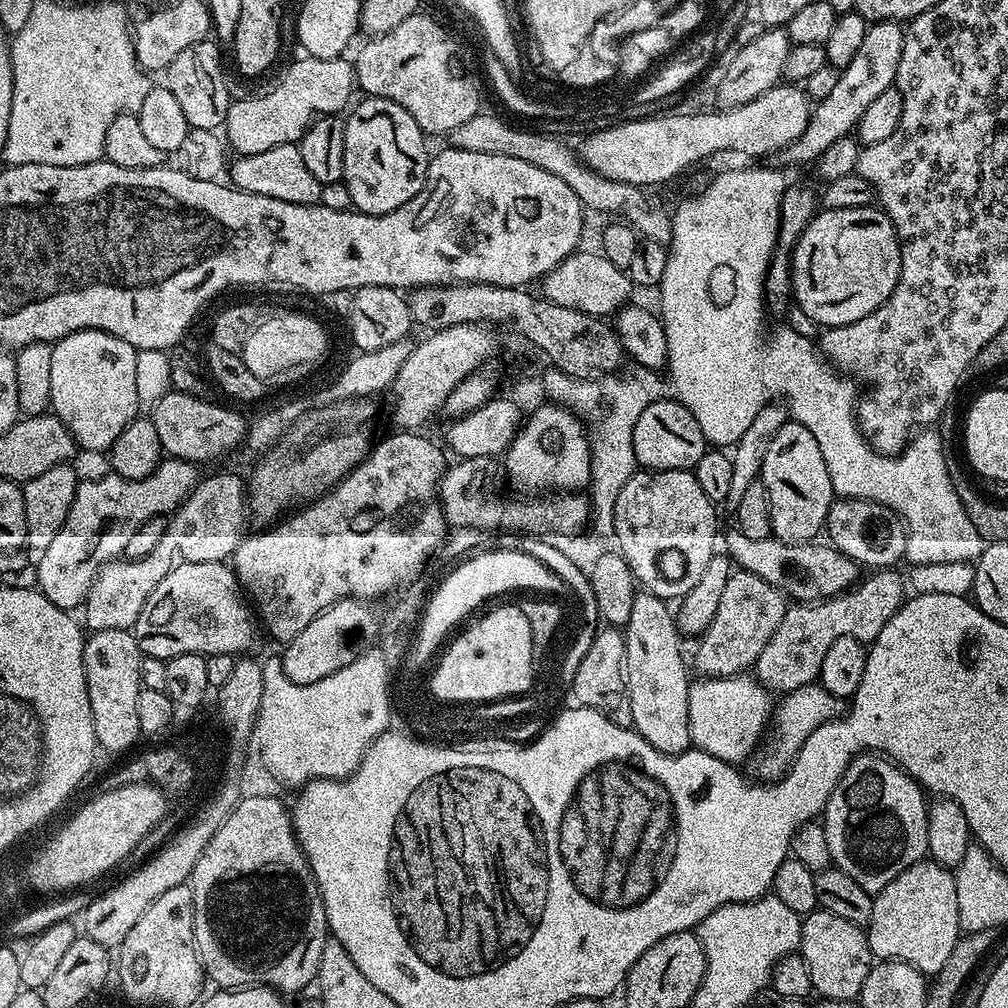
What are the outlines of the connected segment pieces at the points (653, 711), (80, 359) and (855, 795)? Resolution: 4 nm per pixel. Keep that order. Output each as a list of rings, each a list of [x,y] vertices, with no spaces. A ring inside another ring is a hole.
[[[637,591],[633,598],[633,613],[623,629],[624,674],[630,698],[631,727],[667,756],[679,756],[692,743],[688,725],[689,665],[684,665],[680,653],[681,635],[677,631],[669,605],[653,592]]]
[[[87,328],[52,344],[50,358],[51,411],[88,452],[107,453],[112,443],[141,411],[136,384],[137,349],[114,334]]]
[[[872,750],[861,752],[848,764],[848,769],[834,786],[822,813],[832,864],[850,874],[850,878],[854,878],[862,890],[873,894],[880,892],[882,886],[886,886],[886,882],[894,882],[904,868],[925,859],[928,850],[928,806],[924,789],[899,764]]]

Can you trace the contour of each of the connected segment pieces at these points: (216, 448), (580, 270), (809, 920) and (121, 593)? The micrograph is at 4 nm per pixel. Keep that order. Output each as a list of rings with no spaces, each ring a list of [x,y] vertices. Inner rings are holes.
[[[170,390],[150,410],[150,419],[154,422],[154,430],[158,430],[161,449],[169,457],[189,460],[197,466],[226,455],[239,444],[241,447],[246,436],[246,420],[234,409],[202,399],[199,395]]]
[[[577,250],[558,266],[554,266],[554,270],[550,270],[539,281],[539,291],[543,299],[550,301],[551,304],[566,306],[570,310],[578,310],[591,316],[611,317],[633,299],[632,280],[627,271],[614,266],[614,263],[608,261],[599,251],[584,251]]]
[[[822,907],[803,917],[798,952],[810,970],[815,995],[825,1000],[855,1001],[874,963],[867,931],[861,925],[846,922],[846,918],[838,918],[838,914],[830,914]]]
[[[216,472],[205,480],[203,477],[183,504],[171,513],[166,534],[162,534],[162,542],[158,542],[150,555],[137,560],[112,560],[100,567],[88,592],[83,623],[92,632],[135,629],[142,606],[146,606],[146,598],[154,594],[158,582],[162,582],[170,570],[178,570],[178,566],[190,562],[224,562],[236,553],[246,535],[244,516],[246,520],[246,484],[243,479],[239,480],[232,472]]]

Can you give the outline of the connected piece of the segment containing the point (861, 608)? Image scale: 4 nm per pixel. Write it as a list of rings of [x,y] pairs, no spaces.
[[[876,570],[868,575],[833,600],[821,600],[818,604],[796,602],[788,607],[782,622],[778,622],[778,630],[774,630],[754,665],[755,679],[763,688],[772,694],[787,694],[807,684],[816,684],[826,650],[830,650],[838,638],[849,636],[861,642],[871,642],[882,634],[882,626],[894,618],[906,599],[904,580],[896,570]]]

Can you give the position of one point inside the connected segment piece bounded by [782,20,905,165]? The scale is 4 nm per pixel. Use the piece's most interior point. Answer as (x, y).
(874, 67)

